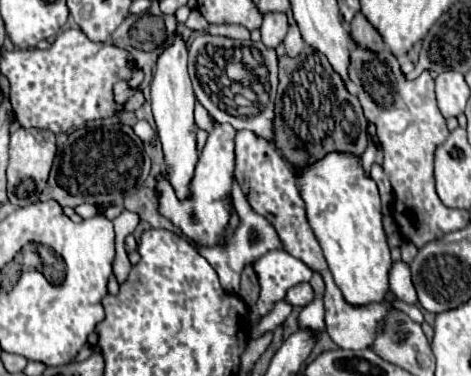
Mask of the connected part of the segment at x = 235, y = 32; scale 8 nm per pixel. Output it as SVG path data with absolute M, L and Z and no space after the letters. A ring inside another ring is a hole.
M210 25L208 33L210 35L230 37L230 39L240 39L240 41L250 39L250 31L246 27L242 27L242 25Z

